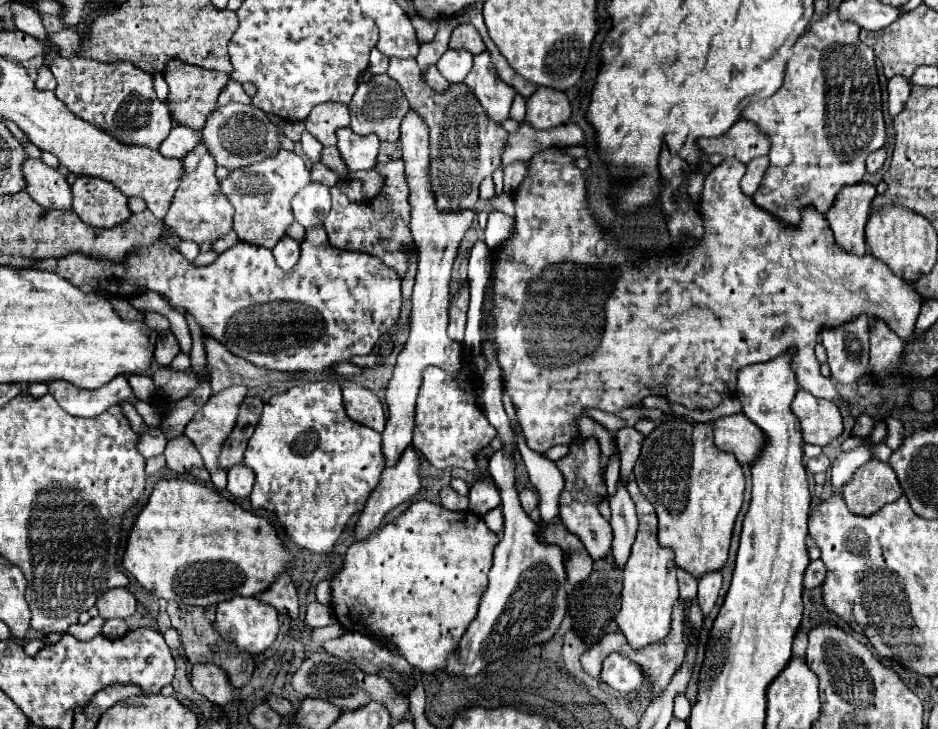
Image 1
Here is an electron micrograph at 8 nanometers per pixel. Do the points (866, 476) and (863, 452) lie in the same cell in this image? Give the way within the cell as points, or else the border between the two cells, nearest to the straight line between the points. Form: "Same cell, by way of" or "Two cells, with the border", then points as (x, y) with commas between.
Two cells, with the border (842, 496), (844, 486), (852, 479), (854, 472), (857, 472), (860, 466), (869, 462), (873, 457)

